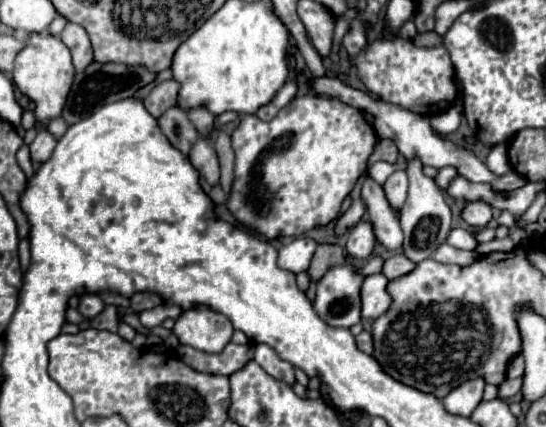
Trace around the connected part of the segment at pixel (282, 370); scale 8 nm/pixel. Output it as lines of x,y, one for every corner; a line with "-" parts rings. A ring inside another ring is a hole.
255,345
255,357
253,357
253,361
267,375
271,375
273,379
285,381
287,385
295,383
295,373
293,373
291,363
279,359
279,355
275,355
275,351
271,351
271,347
267,347
267,345

